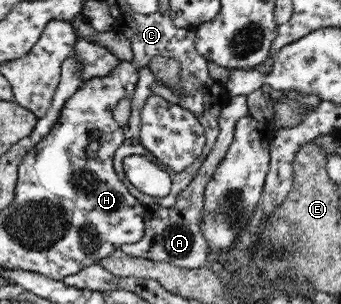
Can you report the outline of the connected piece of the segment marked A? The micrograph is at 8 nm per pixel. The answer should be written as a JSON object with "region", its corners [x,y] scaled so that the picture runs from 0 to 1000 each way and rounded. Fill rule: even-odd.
{"region":[[[721,316],[680,319],[672,342],[648,359],[642,375],[642,418],[648,418],[648,441],[636,447],[636,467],[625,480],[625,493],[613,500],[613,513],[601,520],[589,553],[575,569],[563,599],[543,618],[519,658],[507,684],[478,684],[463,671],[446,671],[425,681],[422,734],[425,770],[411,793],[393,796],[396,803],[372,803],[358,813],[358,829],[384,845],[419,849],[428,855],[496,865],[531,882],[589,882],[610,872],[607,839],[616,836],[607,786],[595,776],[587,753],[587,737],[595,711],[598,635],[607,605],[625,589],[630,556],[672,480],[683,470],[689,447],[689,408],[695,395],[713,382],[730,378],[724,359]]]}

